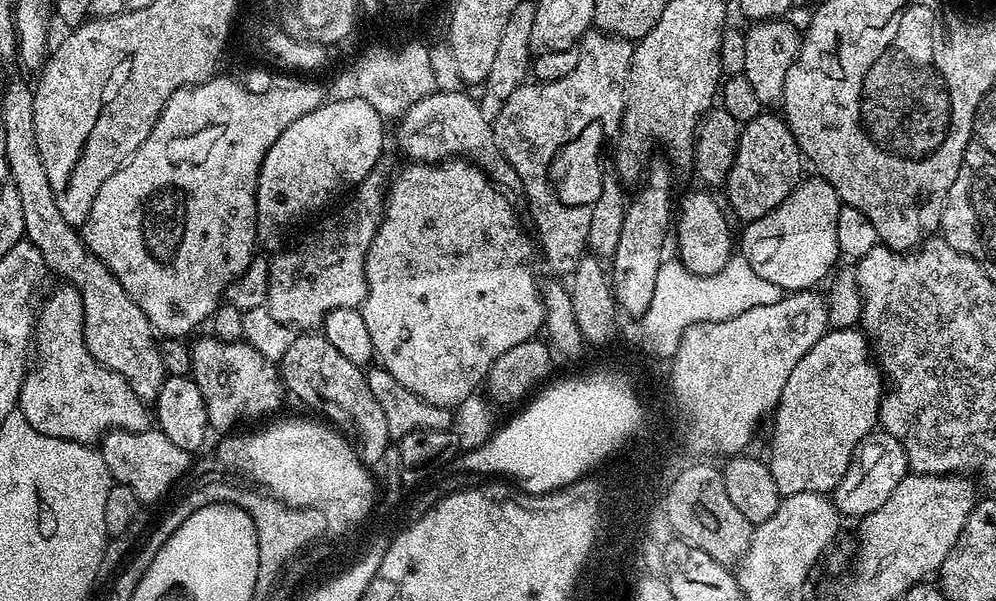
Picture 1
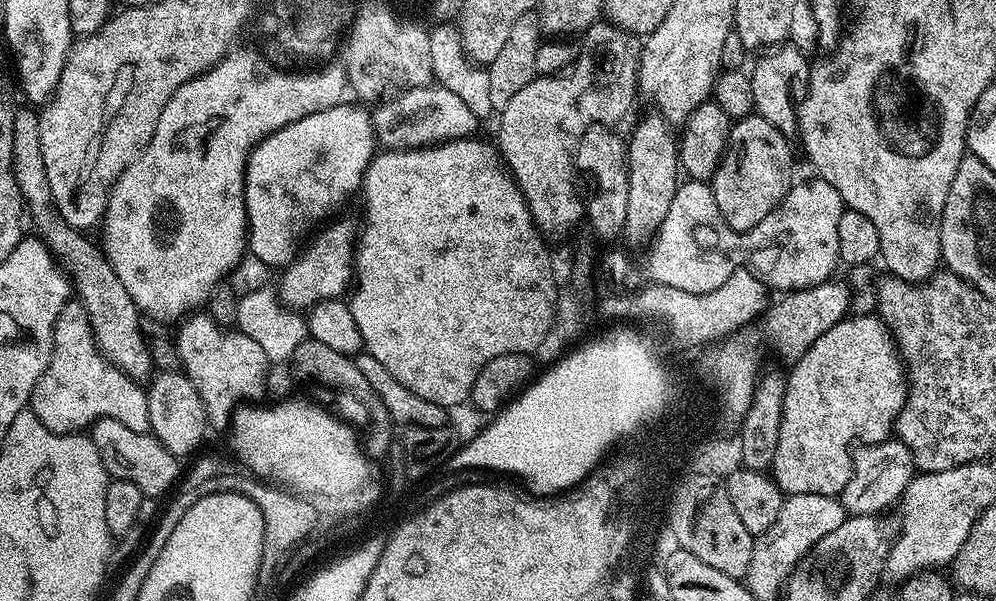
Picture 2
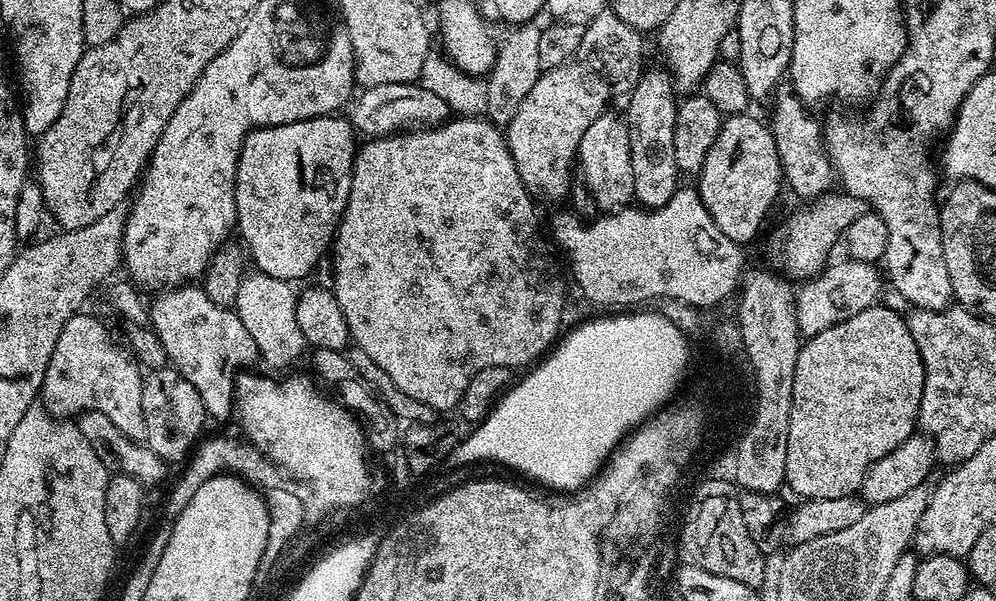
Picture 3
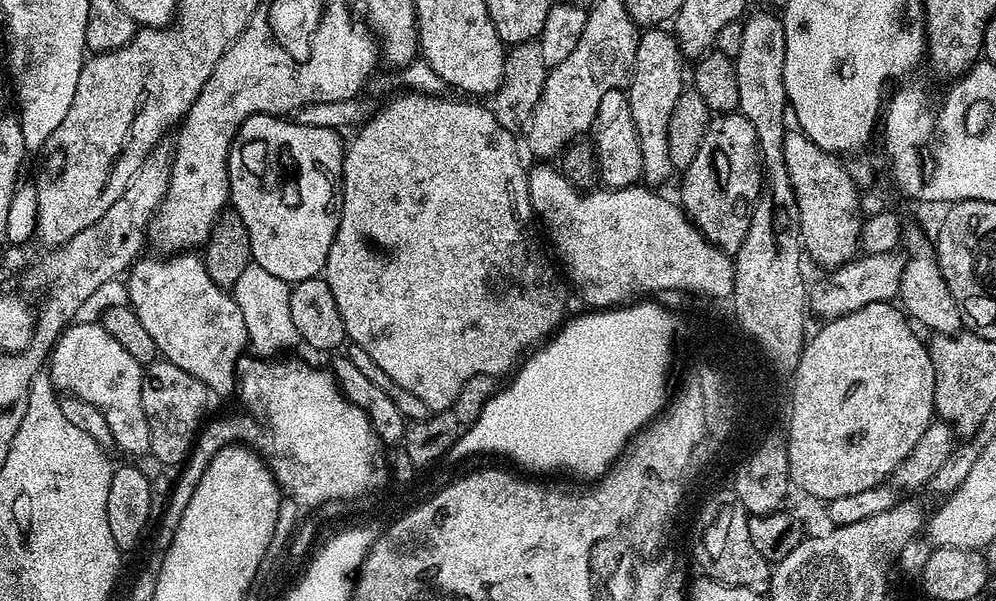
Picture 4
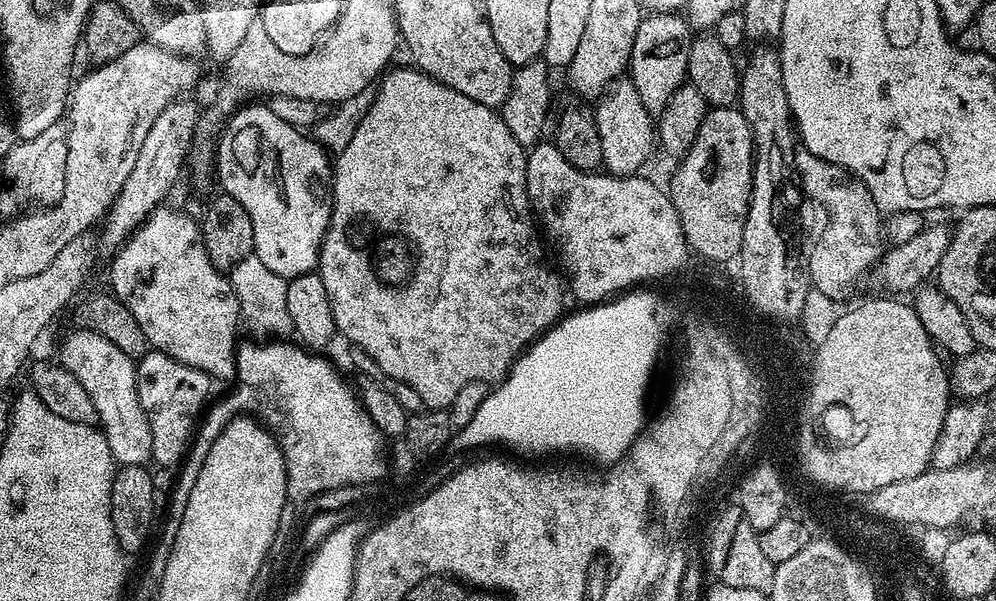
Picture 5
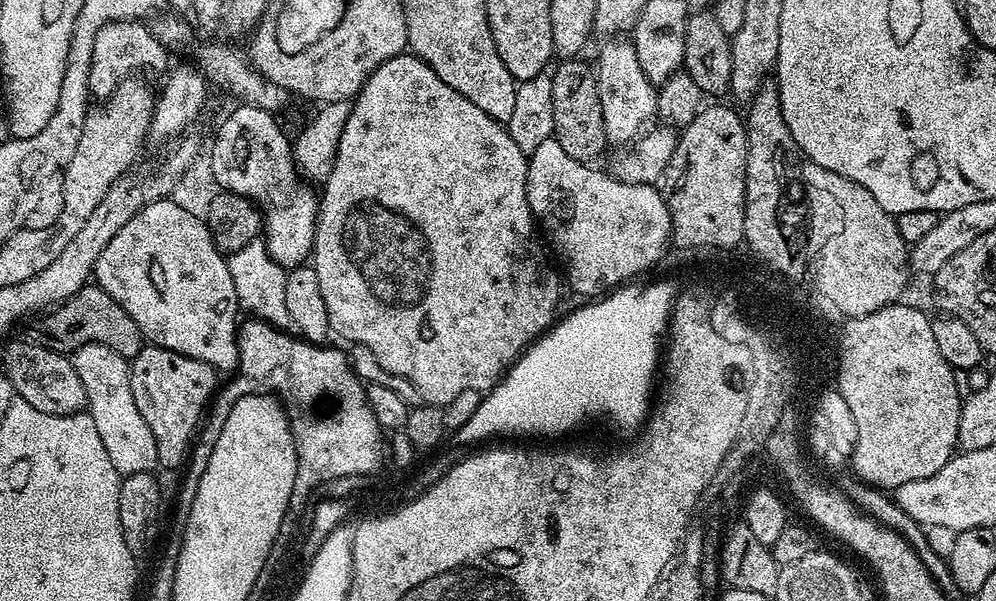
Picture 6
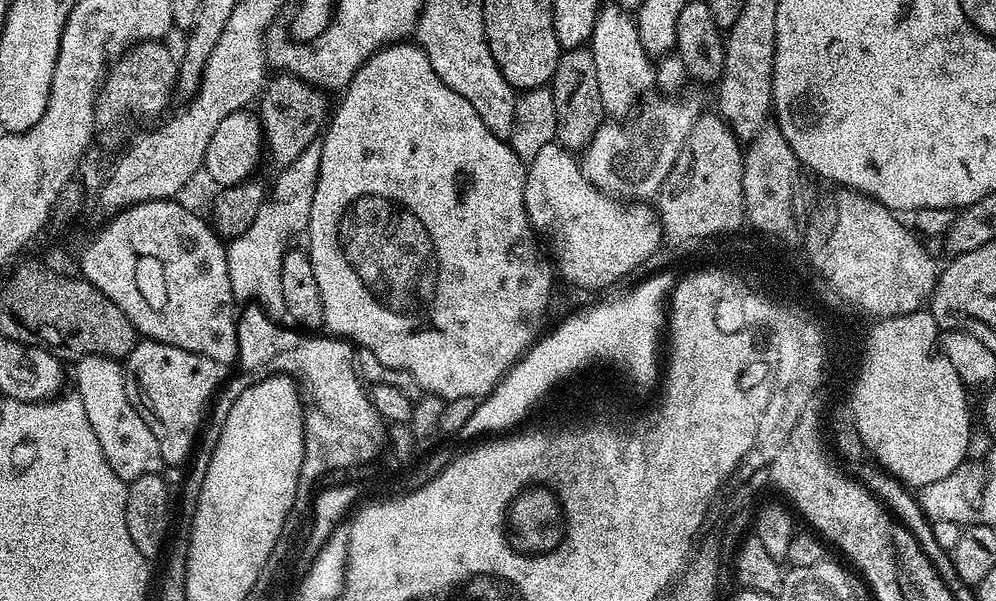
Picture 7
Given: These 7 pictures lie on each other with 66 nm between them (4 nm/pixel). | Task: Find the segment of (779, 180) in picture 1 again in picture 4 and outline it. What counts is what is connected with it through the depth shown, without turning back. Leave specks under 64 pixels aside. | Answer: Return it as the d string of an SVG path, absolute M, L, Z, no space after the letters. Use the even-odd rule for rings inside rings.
M738 110L713 115L708 121L702 146L698 146L698 154L694 154L694 162L690 162L690 166L683 169L682 176L684 181L680 184L678 200L684 212L709 242L716 244L726 253L736 253L746 238L746 230L750 230L752 209L762 195L762 157L760 146L756 143L754 126L750 126L750 122Z

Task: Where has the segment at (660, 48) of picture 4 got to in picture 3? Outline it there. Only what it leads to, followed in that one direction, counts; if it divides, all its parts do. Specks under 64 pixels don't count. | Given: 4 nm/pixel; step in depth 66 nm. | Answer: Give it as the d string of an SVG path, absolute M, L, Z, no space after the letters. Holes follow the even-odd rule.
M663 67L650 68L641 75L632 95L626 100L630 166L634 166L634 200L645 209L658 208L668 202L682 179L681 170L674 162L674 122L678 92L672 77Z

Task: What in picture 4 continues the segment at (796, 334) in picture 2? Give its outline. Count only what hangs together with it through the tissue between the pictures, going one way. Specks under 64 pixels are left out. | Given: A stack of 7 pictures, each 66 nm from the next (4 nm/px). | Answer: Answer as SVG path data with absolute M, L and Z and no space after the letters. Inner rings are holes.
M899 251L886 254L860 254L846 264L833 268L825 280L820 280L810 292L810 308L825 321L836 320L839 316L862 310L874 302L883 304L895 301L900 294L900 283L904 273L905 257Z

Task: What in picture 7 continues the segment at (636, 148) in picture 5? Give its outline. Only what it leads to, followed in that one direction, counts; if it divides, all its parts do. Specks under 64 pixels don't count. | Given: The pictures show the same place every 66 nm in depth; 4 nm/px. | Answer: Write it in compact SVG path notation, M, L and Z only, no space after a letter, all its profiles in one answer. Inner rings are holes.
M605 3L594 26L590 49L598 72L603 111L612 118L627 117L641 103L642 97L648 94L643 92L650 91L656 84L654 60L642 46L635 15L629 9L620 7L619 3Z

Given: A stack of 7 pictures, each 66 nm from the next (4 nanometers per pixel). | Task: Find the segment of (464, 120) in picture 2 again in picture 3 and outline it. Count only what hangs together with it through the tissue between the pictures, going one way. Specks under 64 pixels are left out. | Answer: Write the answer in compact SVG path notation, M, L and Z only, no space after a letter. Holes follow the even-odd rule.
M379 83L378 86L361 89L344 106L343 115L353 129L365 137L395 135L414 127L435 126L445 122L451 110L437 94L426 90L419 83Z

